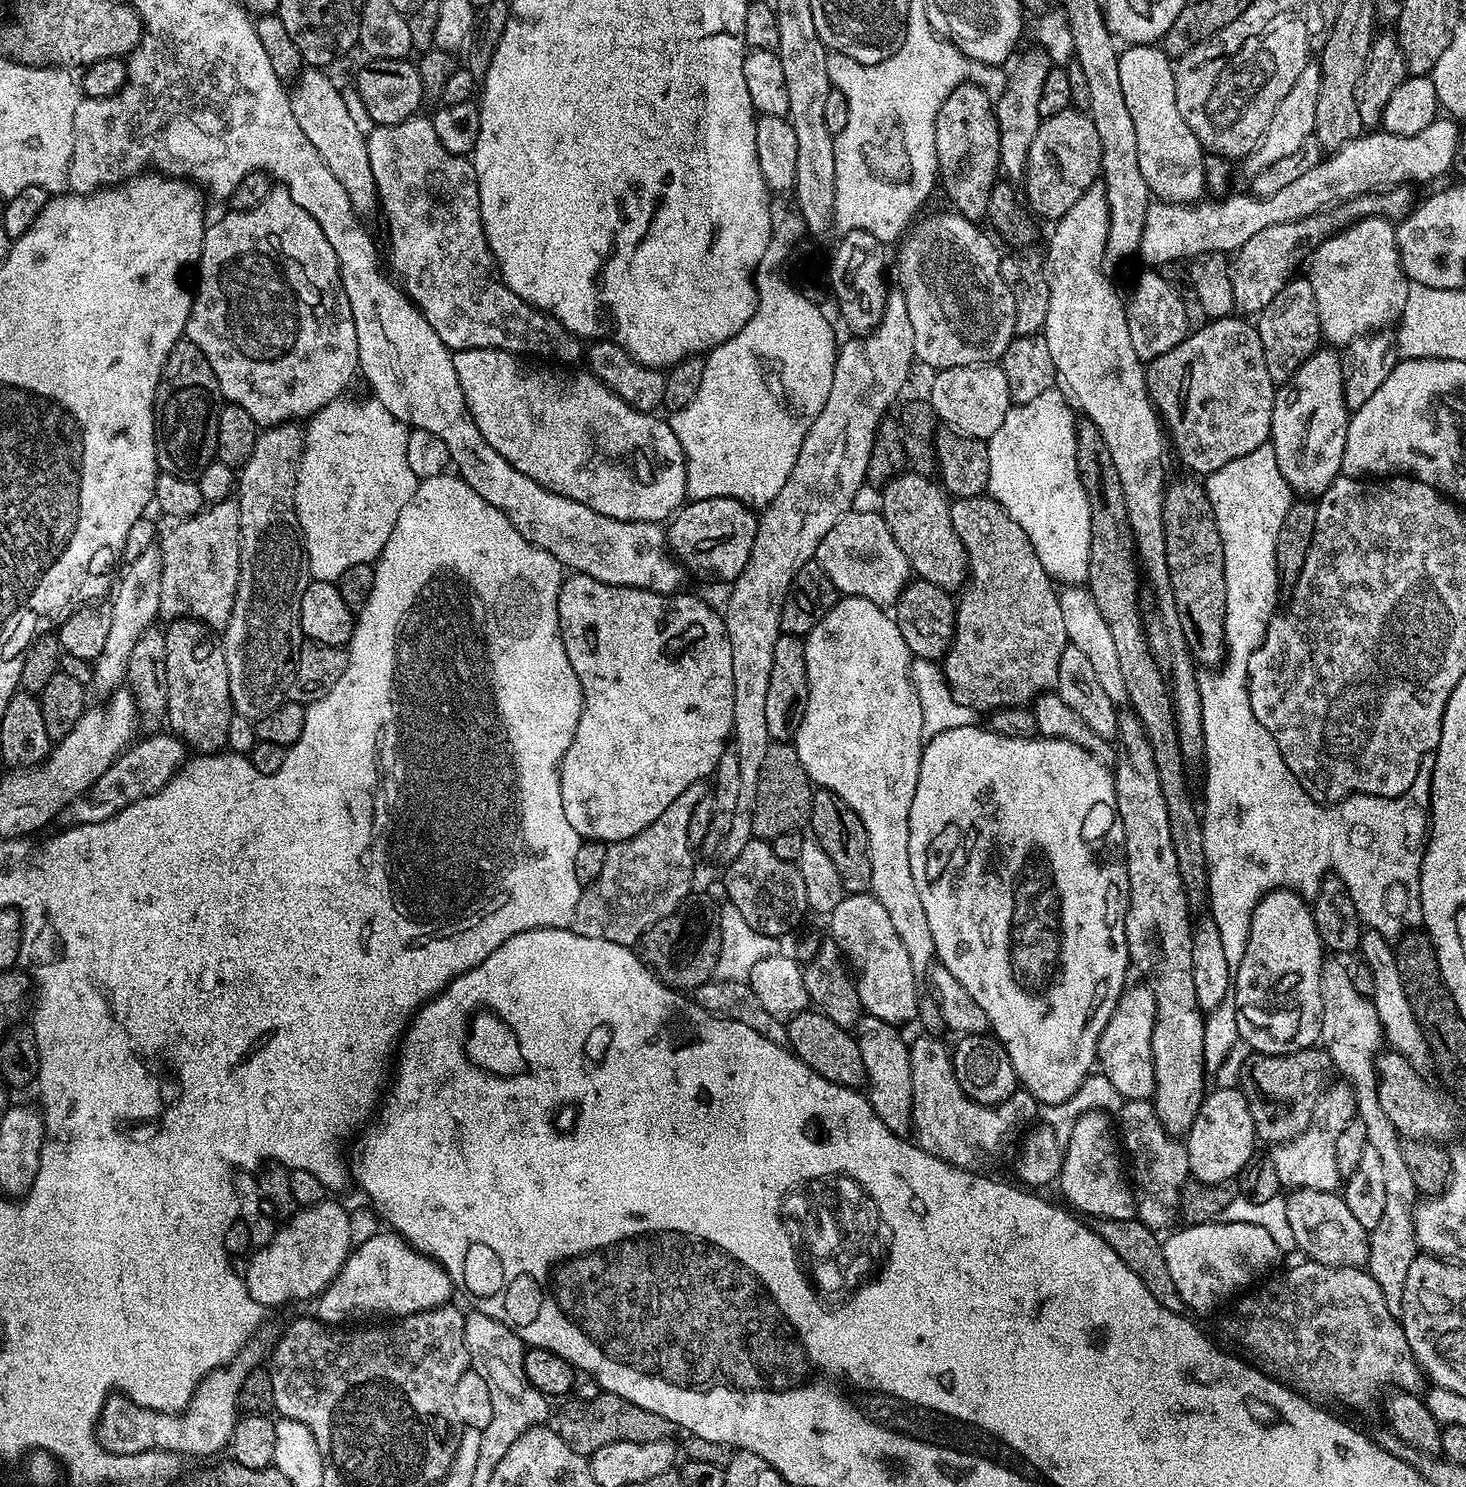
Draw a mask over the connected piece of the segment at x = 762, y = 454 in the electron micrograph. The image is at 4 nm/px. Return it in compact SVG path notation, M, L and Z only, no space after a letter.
M764 276L758 280L758 303L752 320L726 342L707 353L702 386L691 402L671 413L670 423L686 458L687 499L734 498L763 509L786 486L794 462L802 450L802 442L834 382L834 366L838 339L821 305L807 300L803 291L780 276Z

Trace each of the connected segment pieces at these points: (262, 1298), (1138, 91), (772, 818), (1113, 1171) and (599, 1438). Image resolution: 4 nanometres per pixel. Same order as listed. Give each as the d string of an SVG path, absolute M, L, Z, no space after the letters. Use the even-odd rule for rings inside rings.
M325 1198L321 1204L296 1210L285 1224L283 1221L277 1227L269 1244L261 1244L251 1253L253 1256L248 1264L248 1272L243 1273L244 1285L250 1290L250 1298L265 1306L288 1304L291 1300L315 1301L320 1293L331 1286L333 1278L348 1261L348 1253L353 1247L352 1220L348 1217L347 1210L342 1205L335 1204L332 1198Z
M1129 45L1119 56L1118 78L1125 95L1126 110L1137 135L1138 164L1149 193L1163 203L1199 201L1204 189L1204 149L1179 113L1174 90L1175 67L1159 45Z
M769 743L756 783L756 797L752 807L753 837L770 842L778 838L778 834L803 829L812 818L813 791L814 785L798 758L795 743Z
M1088 1111L1073 1119L1070 1129L1070 1142L1064 1147L1064 1161L1058 1181L1058 1188L1069 1200L1067 1203L1077 1213L1085 1212L1080 1214L1096 1220L1137 1219L1134 1188L1126 1171L1126 1160L1118 1143L1113 1117L1106 1111Z
M603 1390L595 1393L589 1400L569 1399L564 1409L556 1416L554 1427L556 1433L580 1456L591 1456L594 1450L602 1450L602 1446L610 1446L610 1442L658 1442L669 1439L674 1426L662 1414L650 1414L650 1410L642 1410L642 1406L634 1406L634 1402L626 1402L626 1398L618 1398Z

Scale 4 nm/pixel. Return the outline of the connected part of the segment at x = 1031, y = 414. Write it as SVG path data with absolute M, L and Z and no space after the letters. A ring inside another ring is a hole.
M1054 386L1038 394L1038 398L1031 402L1013 404L1006 418L1002 418L1002 426L998 426L996 433L986 442L990 454L987 495L997 500L1006 514L1010 514L1010 518L1026 530L1026 538L1030 538L1030 546L1034 546L1038 562L1042 562L1049 576L1064 586L1083 585L1088 579L1090 566L1090 502L1078 474L1077 423L1078 416L1069 397Z

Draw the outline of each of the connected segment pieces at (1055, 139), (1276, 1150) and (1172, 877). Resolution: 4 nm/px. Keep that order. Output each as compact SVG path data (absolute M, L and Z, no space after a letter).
M1069 106L1058 114L1043 117L1030 145L1028 168L1022 181L1027 207L1049 222L1059 220L1089 186L1097 183L1101 162L1102 142L1098 142L1098 130L1094 130L1094 122L1087 111Z
M1335 1084L1321 1094L1308 1129L1294 1139L1275 1145L1271 1149L1274 1167L1278 1170L1278 1178L1285 1189L1309 1188L1336 1192L1341 1187L1342 1177L1338 1170L1338 1134L1346 1130L1351 1120L1357 1119L1357 1110L1355 1094L1348 1084Z
M1124 710L1116 718L1114 747L1114 779L1116 781L1116 815L1122 818L1124 827L1124 852L1128 855L1128 913L1124 919L1128 959L1131 967L1141 972L1143 983L1154 994L1156 1021L1152 1035L1154 1058L1154 1082L1156 1113L1171 1136L1187 1137L1194 1118L1206 1095L1203 1058L1203 1030L1205 1013L1200 1011L1194 994L1194 970L1192 969L1192 929L1188 895L1178 878L1178 858L1174 858L1174 842L1170 838L1170 817L1166 815L1166 798L1162 798L1162 785L1158 783L1158 766L1154 766L1154 750L1146 738L1142 722L1131 710Z

